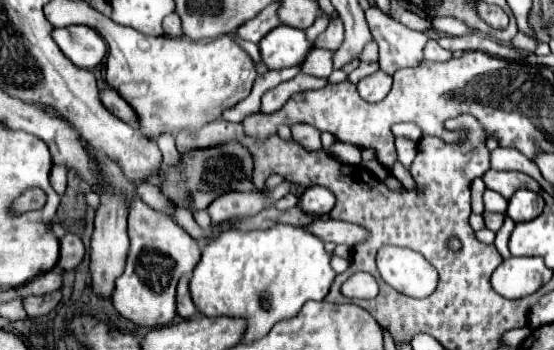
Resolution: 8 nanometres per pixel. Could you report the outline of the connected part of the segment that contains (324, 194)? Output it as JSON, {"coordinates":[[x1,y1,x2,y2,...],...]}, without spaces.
{"coordinates":[[309,187,305,189,305,193,299,197,299,209,305,211,305,215,315,215,321,217,325,213,329,213,335,207,335,195,325,189,325,187]]}

